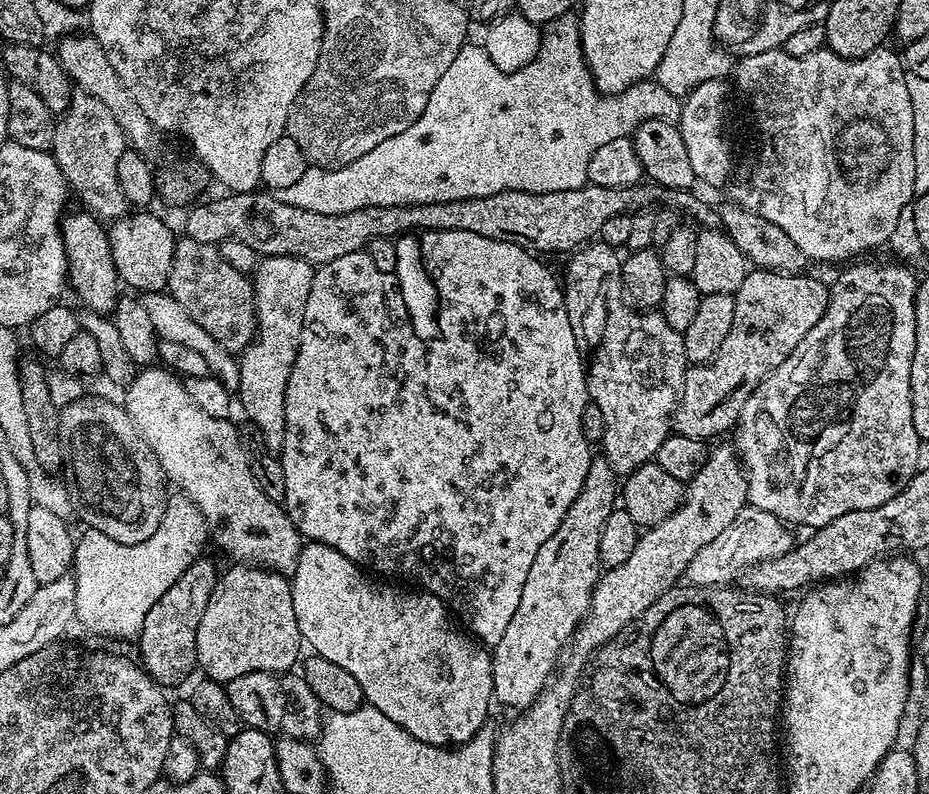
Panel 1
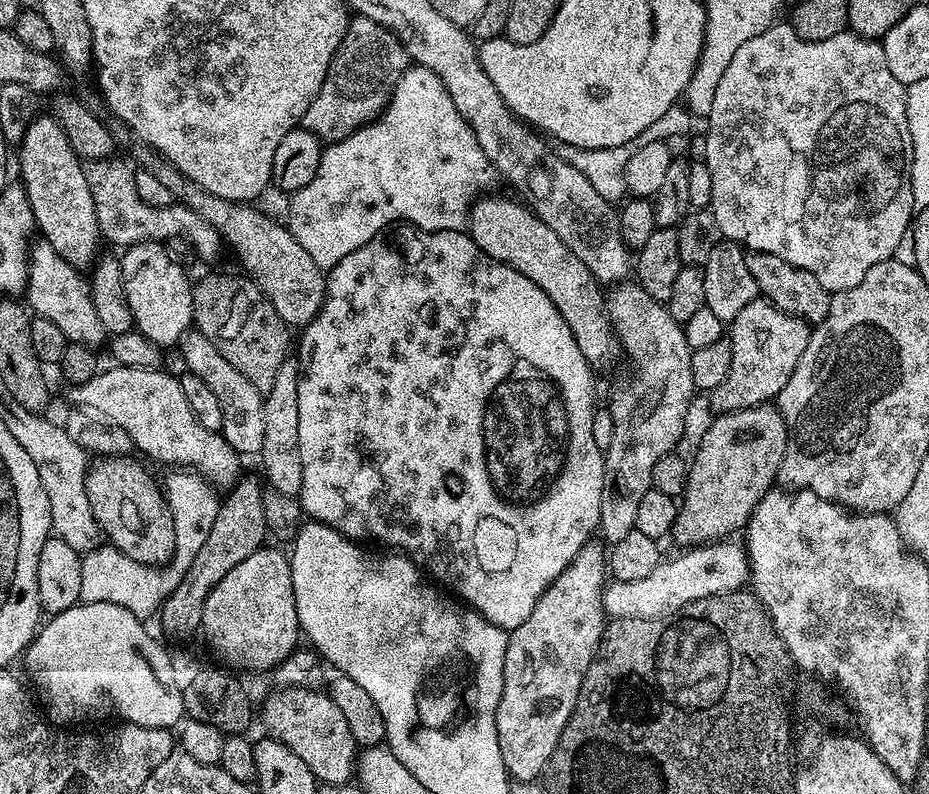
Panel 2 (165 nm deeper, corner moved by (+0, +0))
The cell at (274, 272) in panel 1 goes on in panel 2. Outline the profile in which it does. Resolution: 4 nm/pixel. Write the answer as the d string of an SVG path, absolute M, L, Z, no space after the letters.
M289 358L284 361L274 378L274 386L270 386L264 397L266 435L262 438L258 460L264 463L262 476L267 487L278 490L278 494L299 497L302 490L302 454L298 454L298 382L302 368L294 360Z

